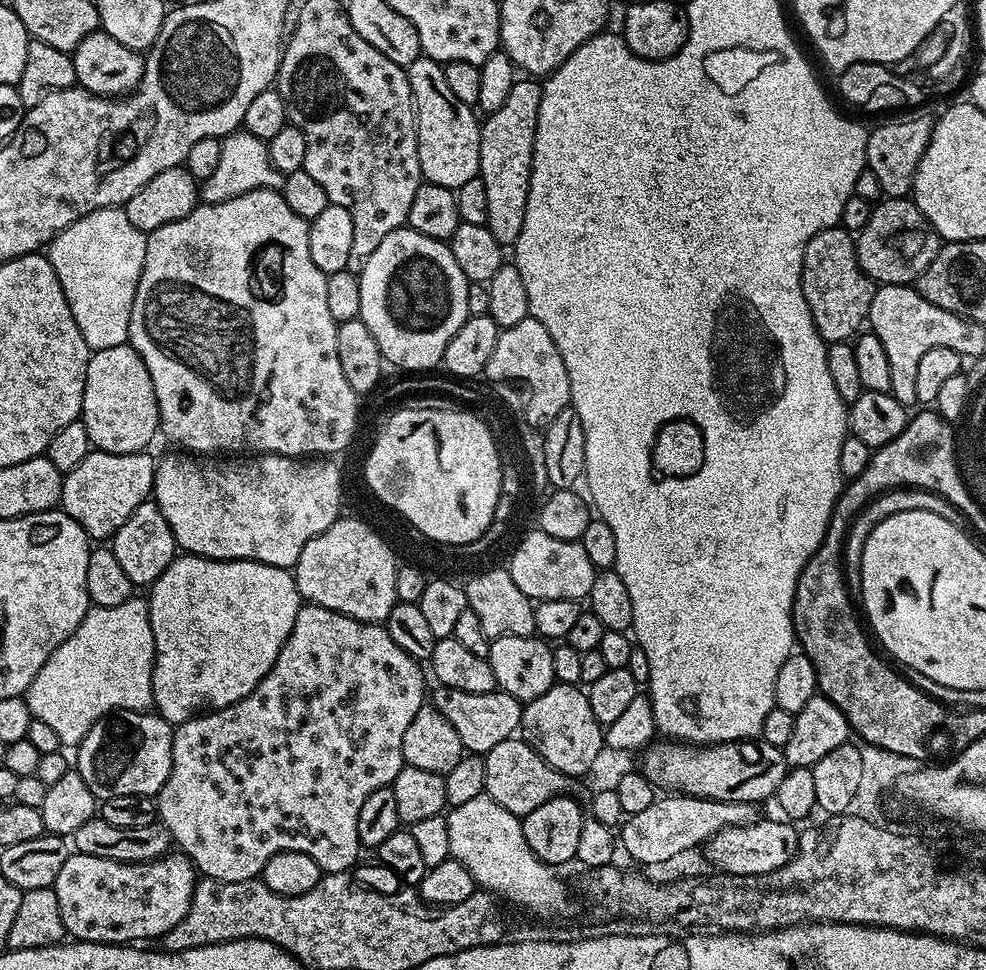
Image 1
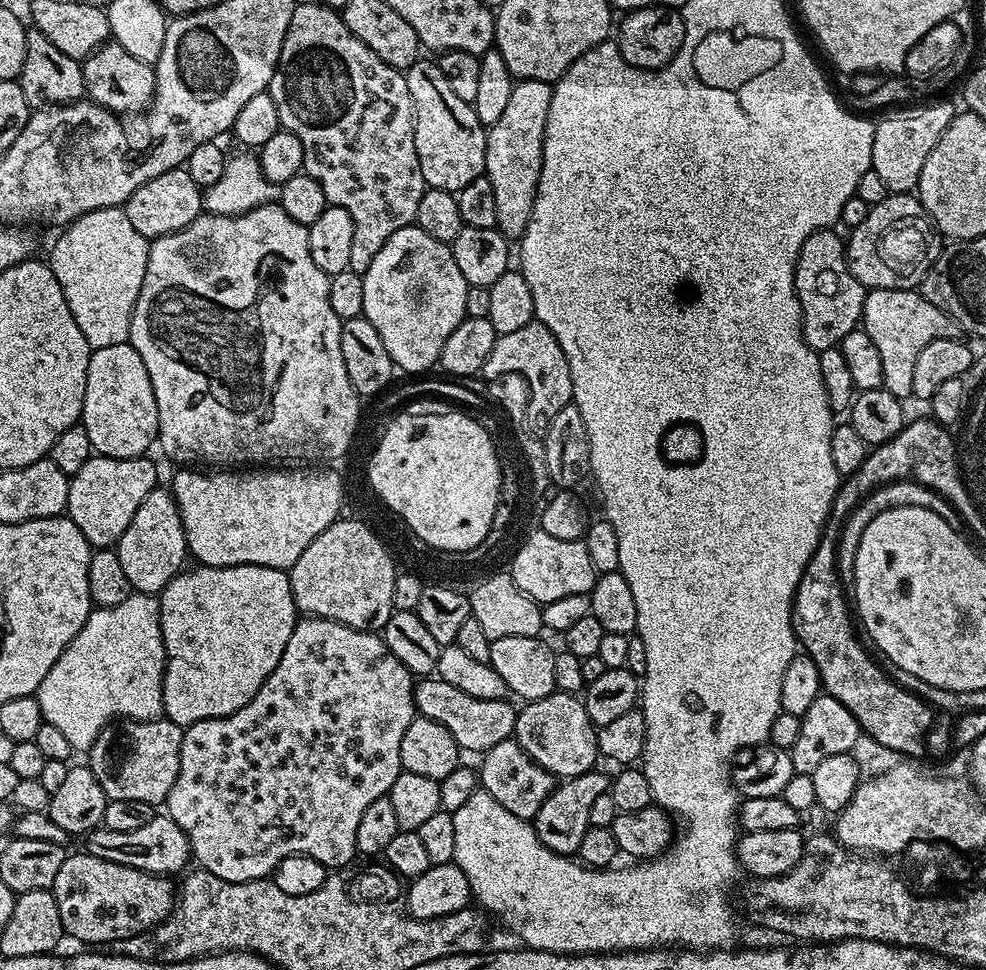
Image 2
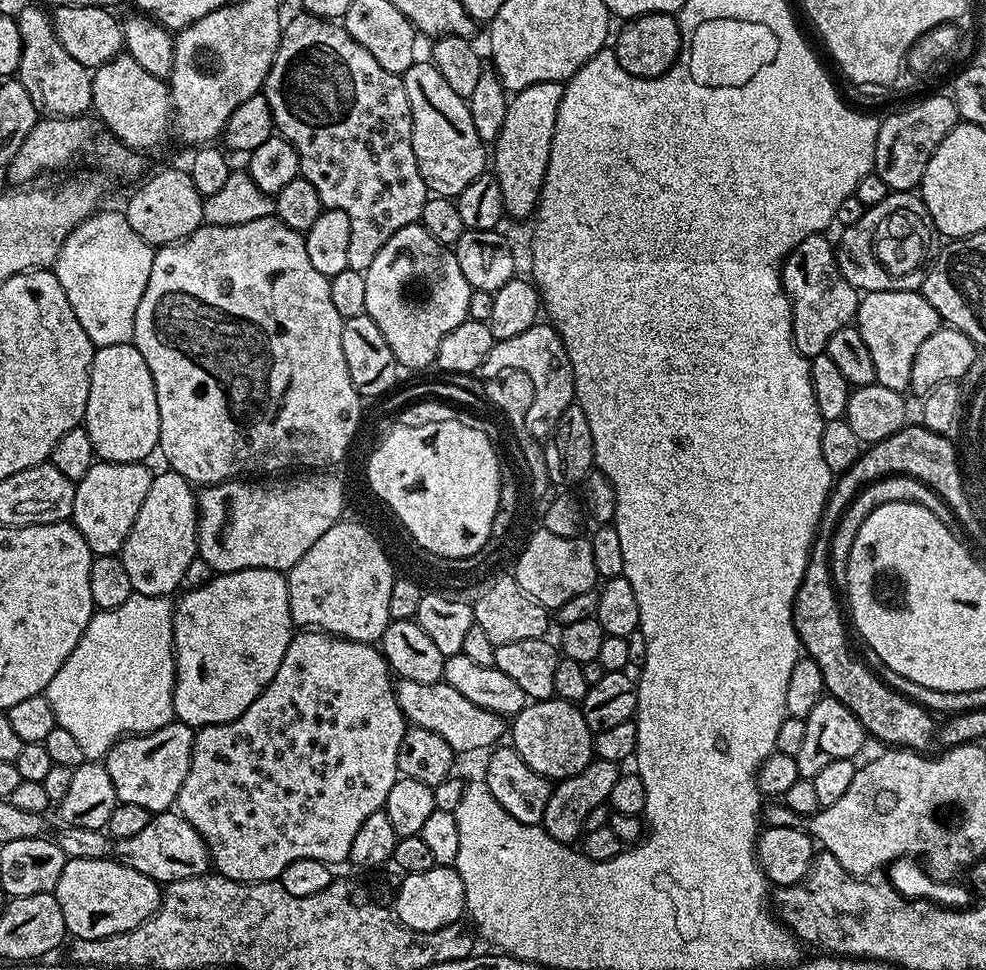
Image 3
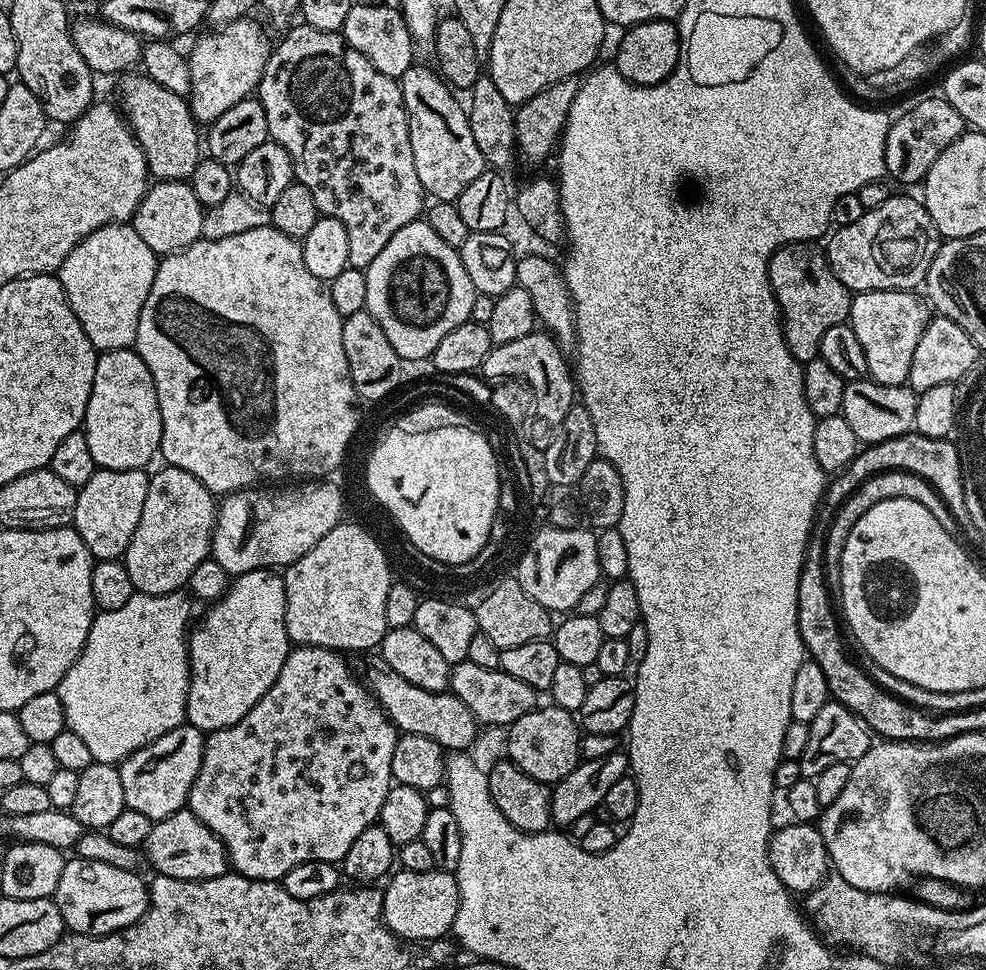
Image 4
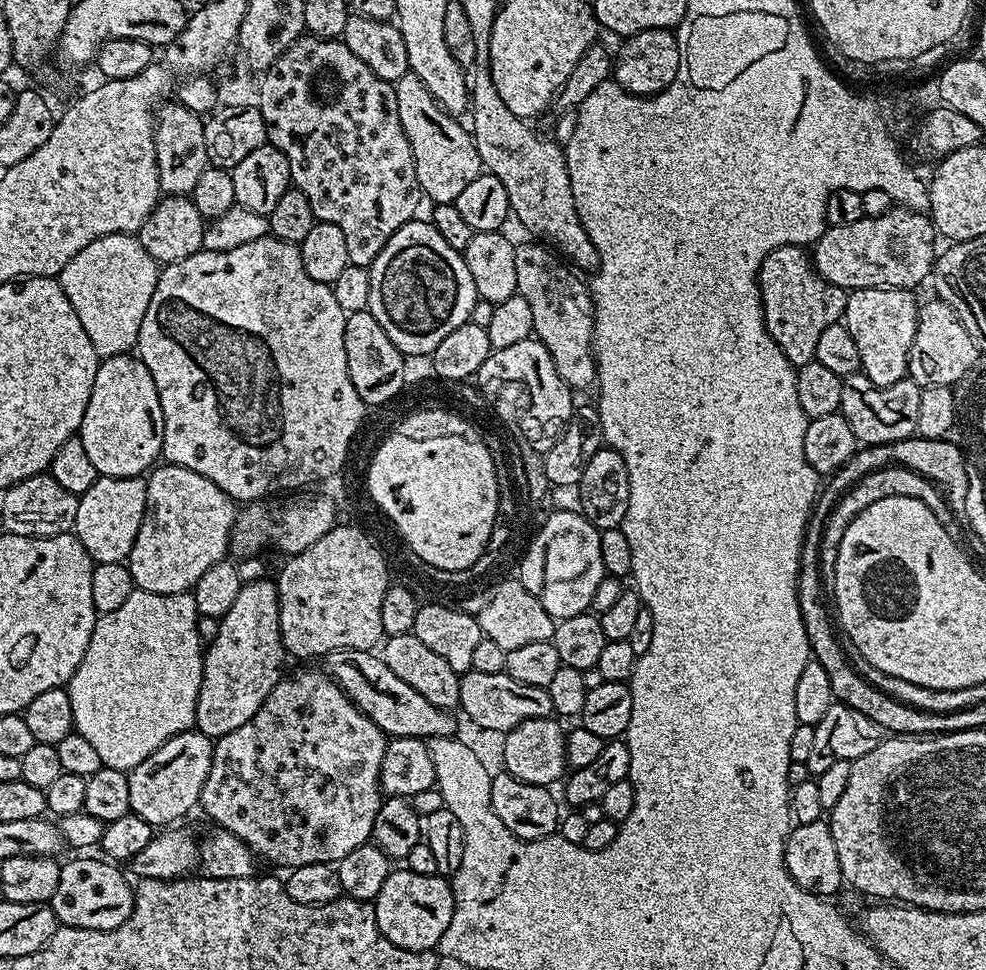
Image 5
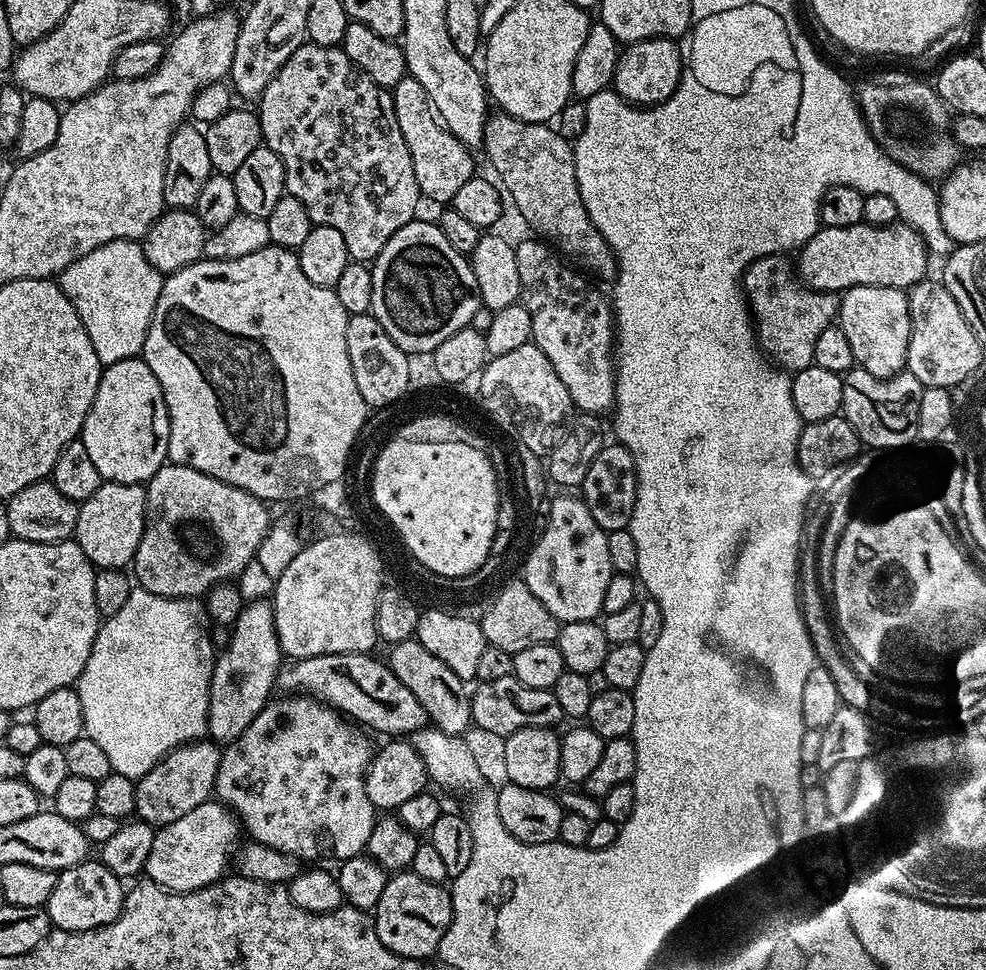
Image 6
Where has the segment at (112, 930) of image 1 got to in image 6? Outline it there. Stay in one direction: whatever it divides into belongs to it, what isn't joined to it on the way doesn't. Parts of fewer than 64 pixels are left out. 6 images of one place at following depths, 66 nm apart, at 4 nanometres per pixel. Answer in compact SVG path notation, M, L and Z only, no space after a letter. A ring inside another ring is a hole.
M89 858L78 866L65 868L57 875L54 894L50 894L46 905L51 927L62 932L81 932L114 922L124 905L126 888L120 884L123 884L121 877L115 876L96 858Z

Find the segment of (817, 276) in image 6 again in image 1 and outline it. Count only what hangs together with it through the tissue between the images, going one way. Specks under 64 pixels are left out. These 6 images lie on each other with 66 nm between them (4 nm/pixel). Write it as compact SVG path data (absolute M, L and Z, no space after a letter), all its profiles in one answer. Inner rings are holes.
M884 198L873 207L870 222L855 237L858 266L877 285L911 285L934 262L942 246L932 223L918 210L911 198Z

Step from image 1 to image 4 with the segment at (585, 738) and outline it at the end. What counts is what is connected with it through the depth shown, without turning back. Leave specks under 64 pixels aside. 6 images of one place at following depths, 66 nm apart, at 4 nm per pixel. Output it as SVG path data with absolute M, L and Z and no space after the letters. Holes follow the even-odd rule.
M538 706L530 714L522 714L514 723L507 725L509 744L507 759L518 765L530 778L538 782L555 786L570 770L574 770L580 765L582 759L582 729L578 723L577 717L571 712L562 710L555 706Z

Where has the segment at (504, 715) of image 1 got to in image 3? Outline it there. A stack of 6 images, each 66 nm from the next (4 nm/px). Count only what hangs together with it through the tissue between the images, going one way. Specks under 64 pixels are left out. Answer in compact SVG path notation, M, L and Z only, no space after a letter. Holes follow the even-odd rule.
M400 680L395 685L396 701L402 710L405 721L409 725L422 730L434 730L434 734L446 738L450 742L453 752L463 754L480 754L493 746L499 745L500 740L506 736L505 717L494 714L494 710L482 710L482 706L474 706L454 686L446 683L423 684L422 682L410 682Z

